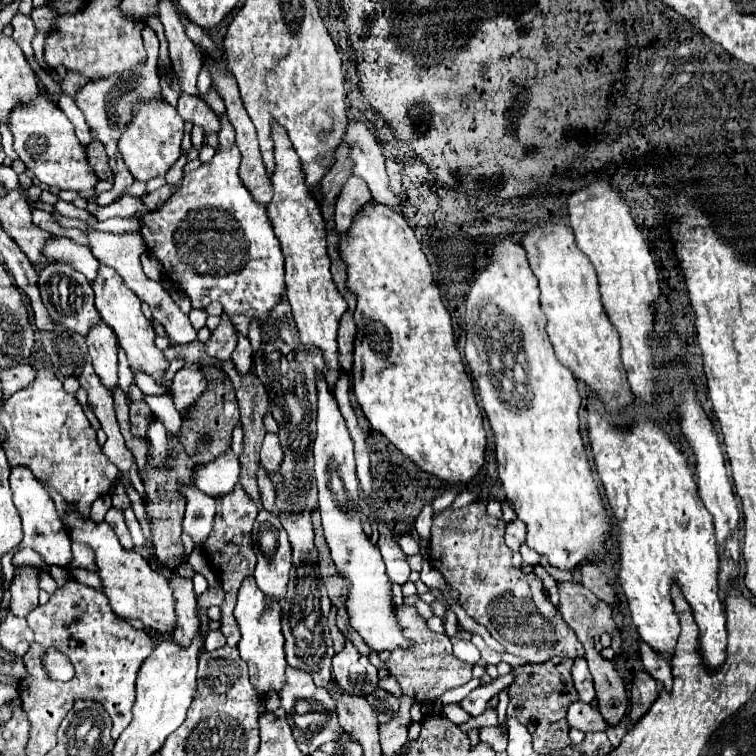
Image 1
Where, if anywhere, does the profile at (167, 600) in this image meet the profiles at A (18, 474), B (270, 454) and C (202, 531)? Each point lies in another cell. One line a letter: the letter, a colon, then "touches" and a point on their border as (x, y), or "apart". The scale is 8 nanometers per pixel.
A: touches (65, 530)
B: apart
C: apart

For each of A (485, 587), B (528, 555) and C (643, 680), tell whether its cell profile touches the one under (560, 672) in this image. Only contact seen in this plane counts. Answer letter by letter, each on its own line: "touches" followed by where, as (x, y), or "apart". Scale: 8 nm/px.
A: touches (553, 658)
B: apart
C: apart

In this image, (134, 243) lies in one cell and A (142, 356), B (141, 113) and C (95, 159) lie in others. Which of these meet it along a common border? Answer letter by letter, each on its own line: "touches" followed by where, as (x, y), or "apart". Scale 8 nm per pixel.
A: touches (122, 279)
B: apart
C: apart

